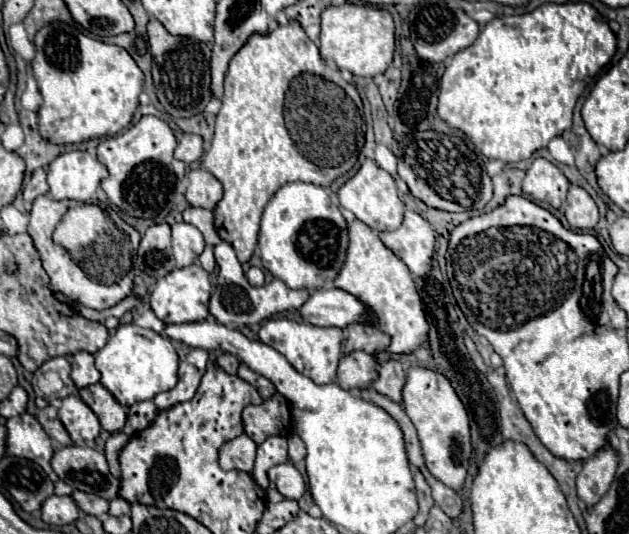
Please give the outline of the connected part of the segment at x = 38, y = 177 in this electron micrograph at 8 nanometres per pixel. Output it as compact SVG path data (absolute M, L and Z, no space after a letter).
M36 168L32 172L32 178L30 182L24 186L22 194L24 194L24 204L26 204L26 210L32 206L34 198L40 196L40 194L46 194L48 192L48 182L46 182L46 172L42 168Z

